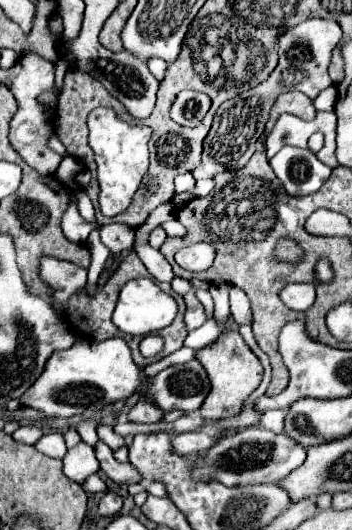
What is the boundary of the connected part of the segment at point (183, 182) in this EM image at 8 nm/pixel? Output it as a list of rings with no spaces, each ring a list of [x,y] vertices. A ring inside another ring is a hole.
[[[186,172],[186,174],[176,176],[174,184],[176,184],[176,194],[180,194],[180,192],[186,192],[186,190],[192,190],[192,186],[194,186],[194,178],[192,178],[190,172]]]

